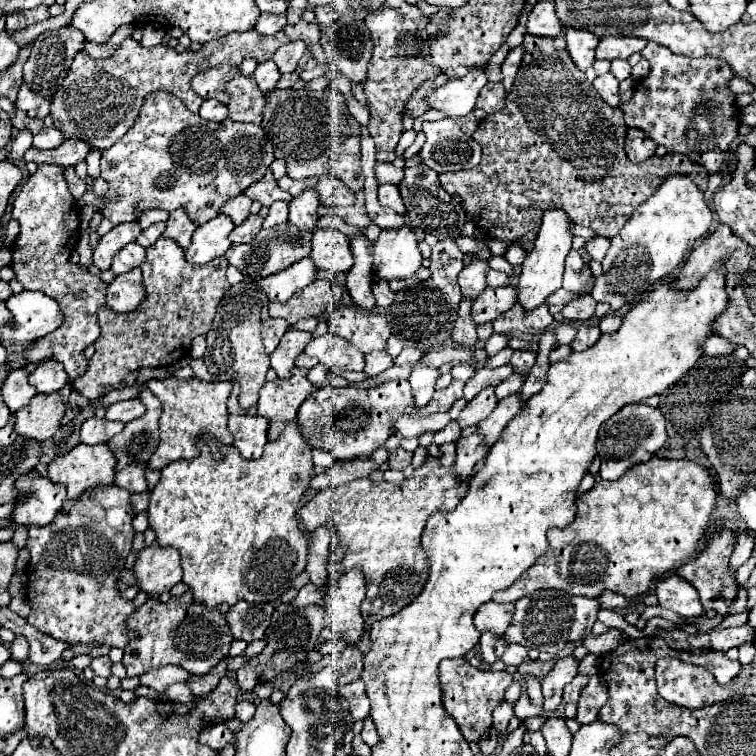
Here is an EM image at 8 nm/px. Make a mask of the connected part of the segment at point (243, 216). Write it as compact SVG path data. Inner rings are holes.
M239 194L233 200L229 200L221 208L221 212L227 214L235 224L243 224L249 218L249 214L251 214L251 200L245 194Z

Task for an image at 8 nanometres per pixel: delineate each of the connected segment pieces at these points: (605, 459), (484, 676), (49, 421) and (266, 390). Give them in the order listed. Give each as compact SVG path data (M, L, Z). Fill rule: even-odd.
M635 402L629 406L623 406L617 414L613 414L607 424L599 428L597 438L597 454L601 458L601 478L603 480L619 480L623 472L639 462L651 460L661 446L667 442L667 430L665 430L665 416L659 408L647 406L643 402Z
M467 658L443 660L439 666L441 688L443 688L443 704L445 710L457 720L459 730L463 732L467 742L479 742L483 732L491 726L491 712L497 704L505 700L505 690L511 686L513 676L509 672L483 672L469 664Z
M37 394L27 406L23 406L15 418L15 432L35 440L49 440L61 428L65 416L65 402L61 394Z
M293 368L293 376L289 380L277 378L261 388L257 416L265 416L269 420L269 440L275 440L283 428L297 418L299 406L313 392L307 372L307 368Z

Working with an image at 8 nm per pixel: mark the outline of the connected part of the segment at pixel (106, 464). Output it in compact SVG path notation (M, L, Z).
M79 444L65 456L55 458L49 464L49 480L65 484L67 496L71 500L81 498L87 490L95 486L115 484L117 458L107 444L85 446Z

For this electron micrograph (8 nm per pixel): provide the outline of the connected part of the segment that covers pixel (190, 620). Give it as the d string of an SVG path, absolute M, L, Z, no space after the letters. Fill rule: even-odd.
M189 590L181 598L171 598L169 602L149 598L141 608L133 612L133 616L129 616L127 626L129 646L125 648L123 656L127 676L141 676L167 664L181 666L193 676L203 676L229 656L229 644L233 640L227 620L219 608L207 608L199 604L193 600Z

